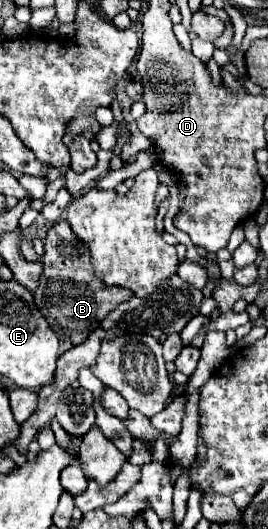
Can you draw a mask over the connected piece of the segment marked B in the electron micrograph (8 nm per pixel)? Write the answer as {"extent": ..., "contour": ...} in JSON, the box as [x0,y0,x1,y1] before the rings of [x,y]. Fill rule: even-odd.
{"extent":[35,220,133,354],"contour":[[[59,220],[47,230],[43,254],[45,272],[35,292],[35,304],[47,318],[49,326],[59,334],[59,354],[85,342],[85,338],[103,322],[103,318],[113,308],[133,296],[131,290],[105,286],[105,282],[101,282],[101,278],[93,274],[93,264],[89,262],[89,258],[89,248],[81,244],[81,240],[73,234],[67,220]]]}

